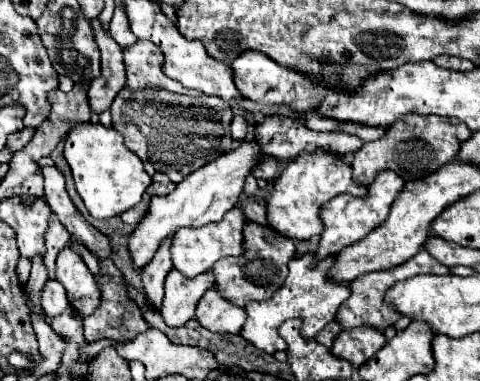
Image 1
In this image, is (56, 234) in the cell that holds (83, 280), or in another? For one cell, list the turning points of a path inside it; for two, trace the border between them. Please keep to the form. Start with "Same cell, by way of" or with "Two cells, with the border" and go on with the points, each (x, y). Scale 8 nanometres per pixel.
Two cells, with the border (55, 279), (54, 271), (56, 269), (58, 253), (63, 248), (72, 247)

